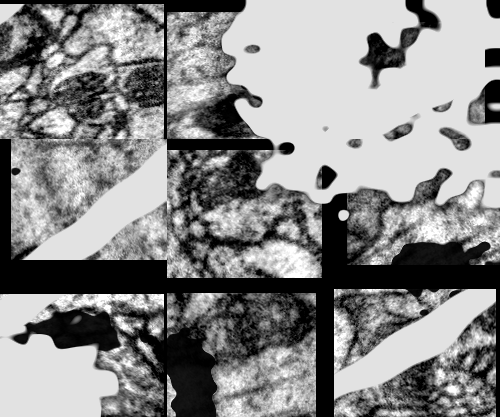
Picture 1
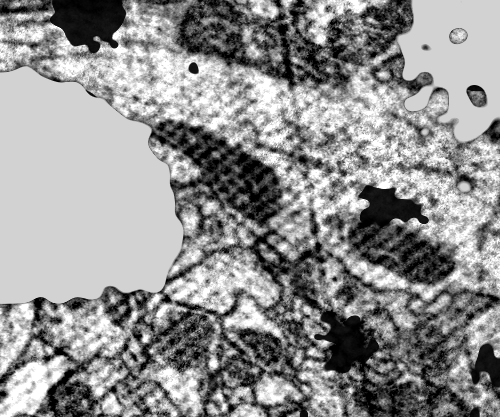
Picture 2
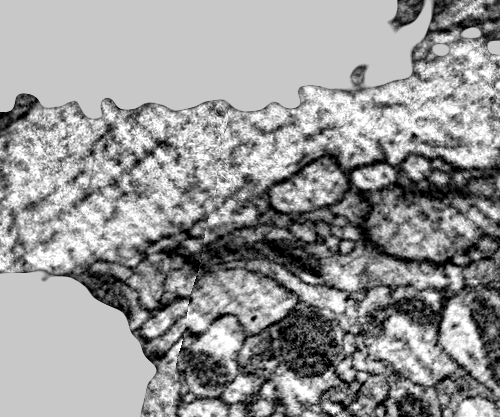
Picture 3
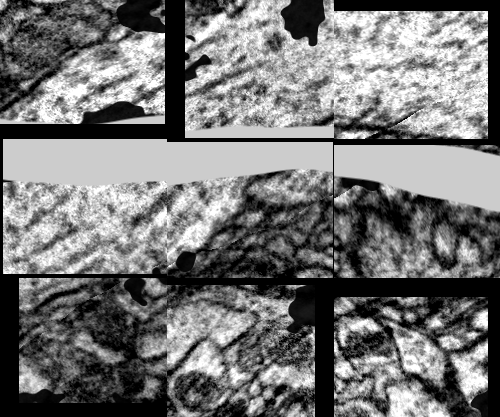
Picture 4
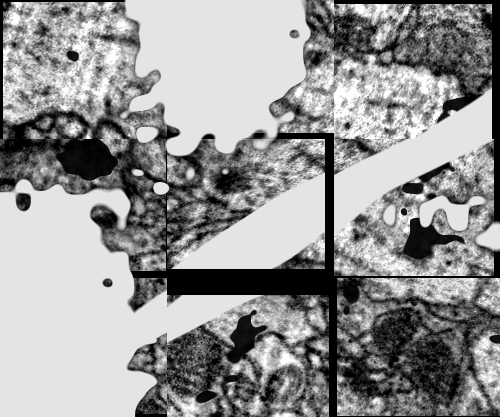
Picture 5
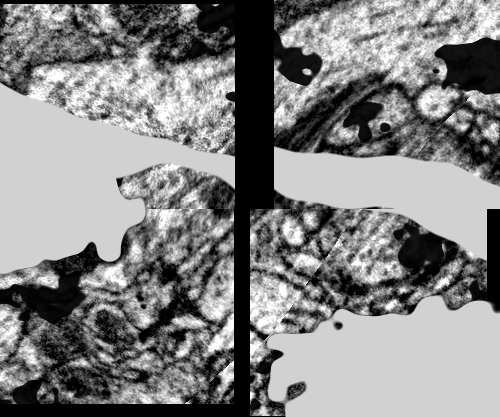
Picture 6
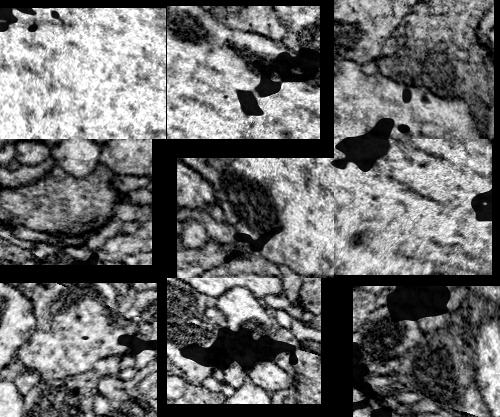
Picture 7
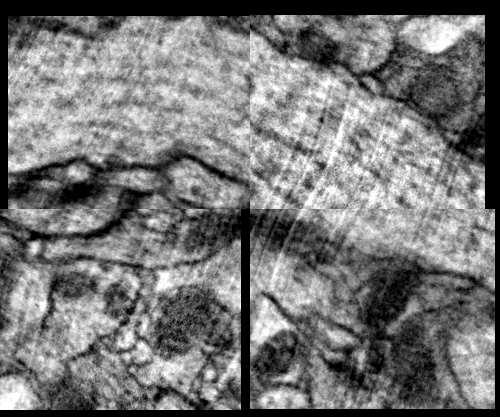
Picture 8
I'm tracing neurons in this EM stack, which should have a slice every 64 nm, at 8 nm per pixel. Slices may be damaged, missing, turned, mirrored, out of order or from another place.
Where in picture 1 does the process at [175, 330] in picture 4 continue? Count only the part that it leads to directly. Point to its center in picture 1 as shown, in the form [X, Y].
[135, 40]

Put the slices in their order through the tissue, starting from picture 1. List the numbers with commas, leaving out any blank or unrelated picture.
1, 2, 6, 7, 5, 3, 8, 4

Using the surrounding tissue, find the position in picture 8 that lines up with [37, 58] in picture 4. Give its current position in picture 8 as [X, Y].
[439, 108]

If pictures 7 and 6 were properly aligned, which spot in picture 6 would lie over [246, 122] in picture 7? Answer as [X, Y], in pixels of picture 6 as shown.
[224, 113]

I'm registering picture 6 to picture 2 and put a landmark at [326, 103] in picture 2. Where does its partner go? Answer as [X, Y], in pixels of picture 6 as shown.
[180, 88]

